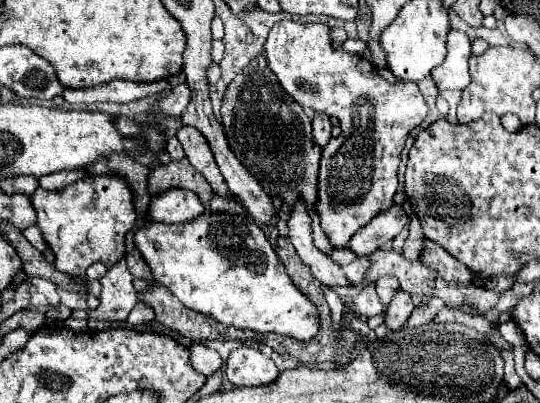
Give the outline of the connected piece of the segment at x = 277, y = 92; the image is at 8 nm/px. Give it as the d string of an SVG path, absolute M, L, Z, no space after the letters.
M259 56L247 64L247 68L243 68L243 72L229 84L221 106L221 120L227 142L237 160L251 172L251 176L267 194L283 196L283 204L287 208L291 208L295 200L303 200L307 204L315 246L321 252L329 252L327 234L323 232L315 212L323 148L313 142L311 120L303 108L281 88L275 74L269 70L265 56Z

